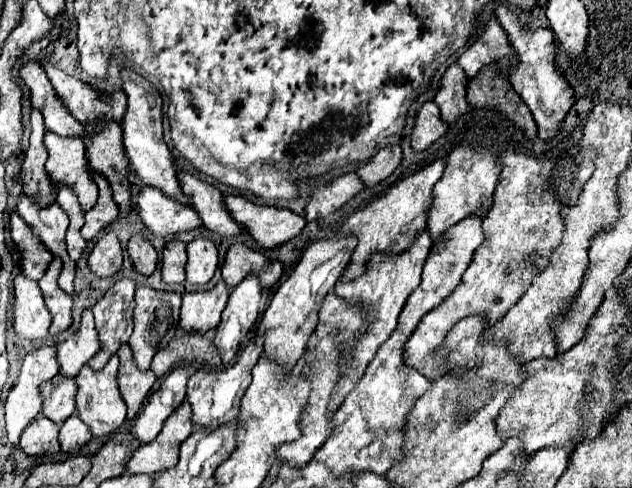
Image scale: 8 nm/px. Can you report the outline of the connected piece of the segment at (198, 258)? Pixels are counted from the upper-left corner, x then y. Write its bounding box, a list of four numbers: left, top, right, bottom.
[187,237,219,285]

